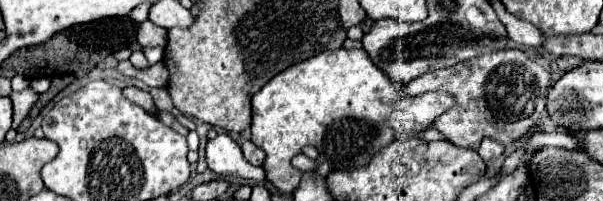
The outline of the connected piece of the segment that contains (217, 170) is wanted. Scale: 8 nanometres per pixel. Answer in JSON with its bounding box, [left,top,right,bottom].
[206,133,264,181]

